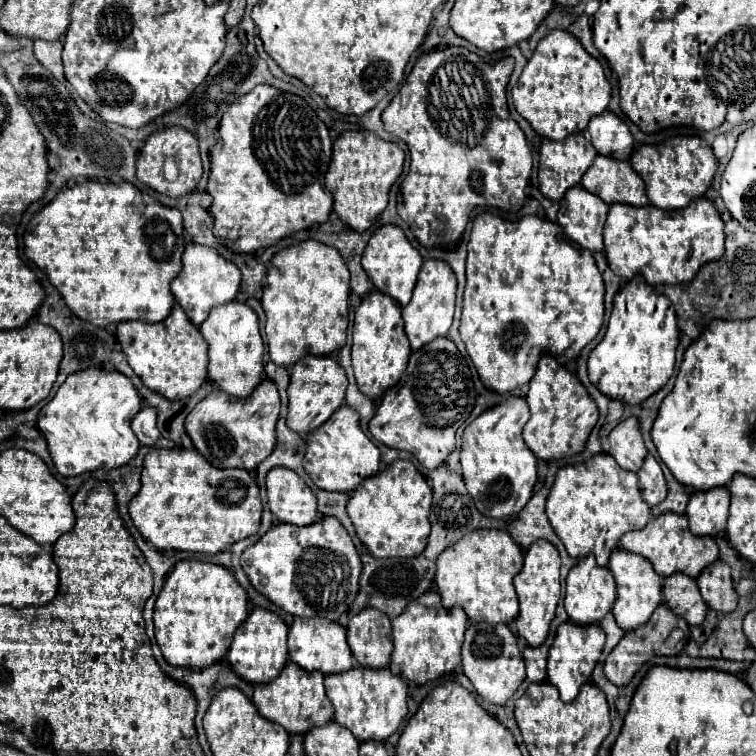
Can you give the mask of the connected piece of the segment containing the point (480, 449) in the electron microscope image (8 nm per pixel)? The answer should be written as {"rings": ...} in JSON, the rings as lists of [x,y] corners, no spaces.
{"rings":[[[507,397],[499,405],[483,411],[463,431],[461,467],[469,495],[477,509],[489,517],[513,517],[533,495],[537,481],[537,457],[525,445],[521,431],[529,419],[527,401],[523,397]]]}

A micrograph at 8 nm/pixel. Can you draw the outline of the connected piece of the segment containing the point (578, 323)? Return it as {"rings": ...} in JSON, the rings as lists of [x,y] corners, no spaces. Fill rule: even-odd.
{"rings":[[[481,213],[473,219],[467,255],[467,285],[463,293],[461,339],[481,375],[481,381],[491,391],[507,393],[529,383],[543,355],[553,355],[561,363],[575,359],[581,349],[595,339],[603,325],[603,295],[605,287],[593,255],[581,251],[581,247],[573,247],[557,223],[537,215],[507,221],[493,213]]]}

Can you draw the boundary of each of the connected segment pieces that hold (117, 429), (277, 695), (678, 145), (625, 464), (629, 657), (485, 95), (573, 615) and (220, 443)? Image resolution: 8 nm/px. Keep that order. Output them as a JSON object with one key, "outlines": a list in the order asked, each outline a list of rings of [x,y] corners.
{"outlines":[[[[85,369],[69,375],[63,385],[57,389],[55,397],[39,411],[37,427],[45,435],[49,445],[49,455],[57,467],[59,473],[67,475],[81,475],[95,469],[115,469],[125,465],[129,459],[133,459],[141,447],[139,439],[131,431],[131,421],[141,409],[141,399],[137,395],[137,389],[119,371],[107,371],[107,369]]],[[[291,661],[283,667],[279,677],[275,677],[269,683],[255,685],[253,703],[257,705],[261,715],[265,715],[265,719],[279,723],[289,733],[303,735],[305,731],[309,731],[309,727],[325,725],[333,719],[333,705],[327,699],[325,687],[323,687],[323,673],[321,671],[305,671]]],[[[695,135],[673,137],[661,145],[641,145],[633,151],[629,161],[647,185],[649,203],[659,209],[681,209],[689,205],[709,189],[717,171],[717,157],[713,149]]],[[[627,417],[625,421],[621,421],[615,427],[609,433],[609,443],[611,443],[609,453],[623,469],[629,469],[635,473],[641,469],[647,449],[645,449],[643,437],[641,437],[639,421],[635,417]]],[[[661,603],[661,605],[655,609],[655,613],[653,613],[653,617],[649,619],[649,623],[645,623],[645,627],[639,627],[639,629],[633,629],[633,631],[625,631],[625,635],[623,635],[621,641],[619,641],[619,645],[607,655],[607,661],[603,663],[605,677],[607,677],[611,683],[615,683],[615,685],[627,685],[627,683],[631,681],[631,677],[637,673],[637,669],[651,659],[651,655],[675,655],[675,653],[679,653],[677,649],[671,651],[669,647],[663,645],[663,641],[667,639],[667,635],[669,635],[675,627],[683,629],[685,633],[689,631],[687,621],[685,621],[685,619],[679,619],[679,615],[675,615],[665,603]]],[[[439,47],[423,53],[399,95],[383,111],[385,131],[399,137],[409,147],[411,167],[401,183],[401,201],[397,203],[399,217],[409,225],[417,241],[425,247],[453,243],[467,227],[469,213],[479,207],[499,207],[505,211],[519,211],[525,201],[525,185],[531,175],[533,155],[525,133],[511,119],[505,99],[505,87],[513,71],[513,57],[487,61],[465,47]]],[[[593,557],[579,559],[575,567],[571,567],[565,579],[565,609],[569,619],[577,625],[599,623],[613,607],[615,601],[615,579],[607,567],[599,567]]],[[[263,379],[249,397],[235,399],[225,391],[211,391],[185,419],[185,431],[195,449],[219,469],[247,469],[253,471],[275,447],[275,425],[279,417],[279,391],[271,379]]]]}

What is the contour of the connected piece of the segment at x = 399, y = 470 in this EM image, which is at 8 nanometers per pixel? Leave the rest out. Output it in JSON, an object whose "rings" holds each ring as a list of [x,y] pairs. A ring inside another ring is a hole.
{"rings":[[[393,461],[353,491],[347,513],[361,543],[375,557],[417,557],[429,537],[431,487],[411,461]]]}

